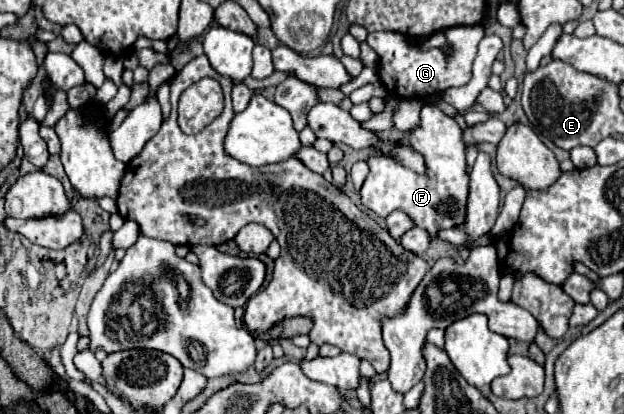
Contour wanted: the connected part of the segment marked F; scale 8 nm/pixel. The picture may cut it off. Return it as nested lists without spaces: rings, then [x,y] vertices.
[[[425,104],[421,108],[421,124],[413,130],[405,132],[407,142],[403,138],[397,142],[399,146],[409,146],[419,152],[425,160],[425,172],[417,174],[391,154],[371,154],[367,158],[369,174],[361,186],[361,202],[365,208],[375,212],[381,218],[387,218],[393,210],[405,212],[415,226],[423,228],[433,240],[439,230],[457,228],[465,222],[465,208],[469,196],[469,174],[465,162],[465,142],[463,130],[459,124],[445,116],[433,104]]]

